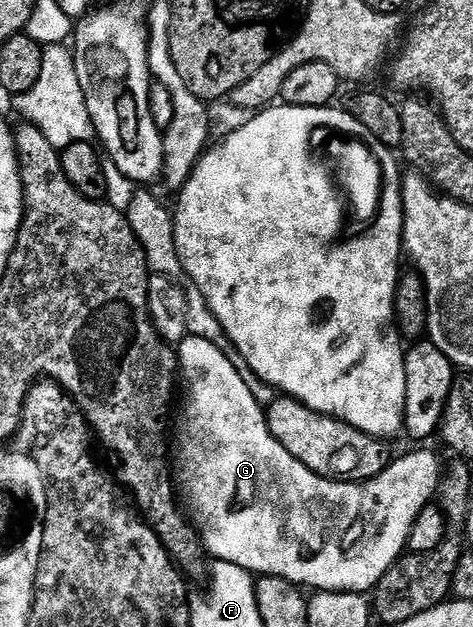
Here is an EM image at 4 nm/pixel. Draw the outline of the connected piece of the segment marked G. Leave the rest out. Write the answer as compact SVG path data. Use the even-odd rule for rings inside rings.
M186 334L176 348L175 354L179 364L179 375L189 386L189 400L185 403L185 411L177 415L177 448L171 451L171 475L175 480L175 491L182 504L189 503L189 511L192 526L199 536L199 543L213 554L214 560L222 559L231 565L239 565L243 570L252 573L254 576L274 575L283 577L287 581L297 584L302 589L310 589L314 592L319 591L356 591L358 593L369 593L374 590L380 579L397 562L406 550L409 535L412 527L425 507L434 502L438 494L438 487L443 476L441 463L429 451L413 451L410 455L401 455L392 460L388 467L383 469L373 479L366 479L364 483L347 483L335 479L324 479L322 475L316 475L303 461L299 461L271 433L267 411L255 399L251 389L246 382L239 377L232 364L232 358L225 356L215 344L209 339L204 339L201 335Z

